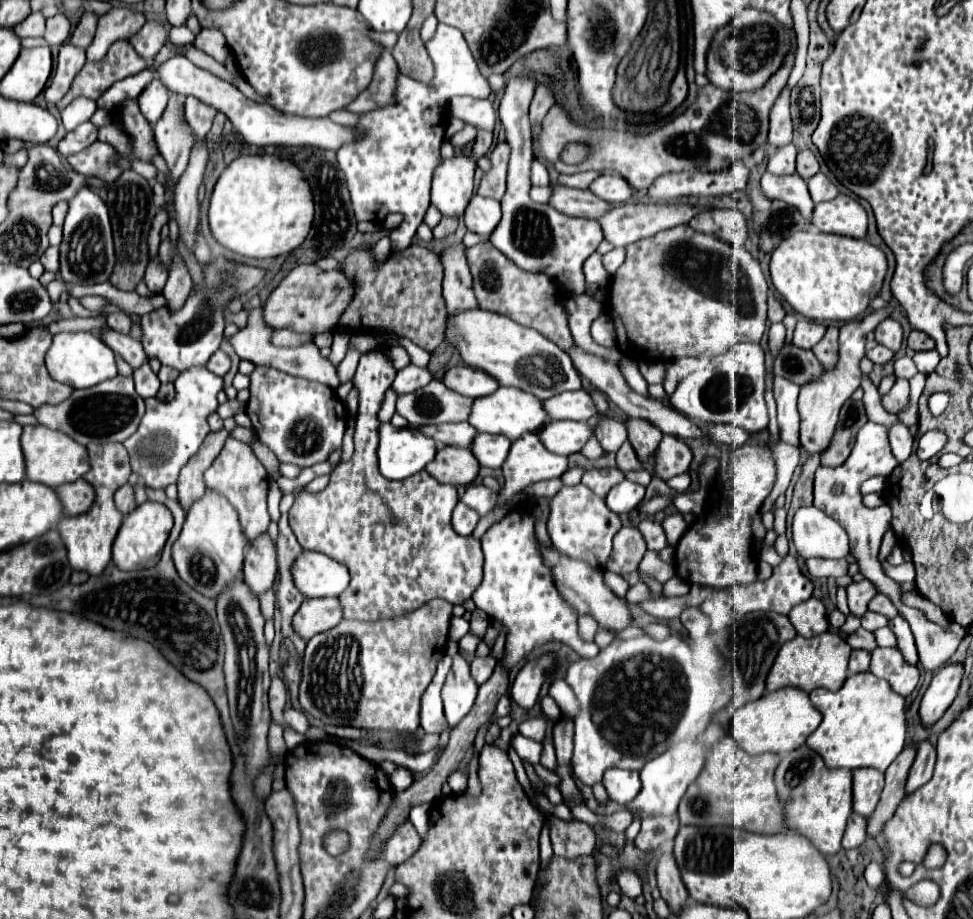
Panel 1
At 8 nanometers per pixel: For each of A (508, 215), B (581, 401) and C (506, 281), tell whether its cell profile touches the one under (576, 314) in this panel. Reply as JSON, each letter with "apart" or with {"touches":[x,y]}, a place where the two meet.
{"A":{"touches":[574,294]},"B":"apart","C":{"touches":[566,319]}}

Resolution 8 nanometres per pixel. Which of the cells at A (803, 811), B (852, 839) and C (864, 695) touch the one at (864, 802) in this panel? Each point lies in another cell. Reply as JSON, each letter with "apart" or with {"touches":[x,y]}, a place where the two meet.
{"A":{"touches":[852,790]},"B":{"touches":[860,814]},"C":{"touches":[870,767]}}

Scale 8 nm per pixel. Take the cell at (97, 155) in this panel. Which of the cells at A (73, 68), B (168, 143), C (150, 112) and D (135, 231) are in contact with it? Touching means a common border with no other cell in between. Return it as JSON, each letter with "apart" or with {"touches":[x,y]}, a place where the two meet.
{"A":"apart","B":"apart","C":"apart","D":{"touches":[117,178]}}

